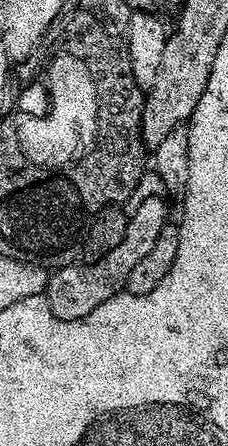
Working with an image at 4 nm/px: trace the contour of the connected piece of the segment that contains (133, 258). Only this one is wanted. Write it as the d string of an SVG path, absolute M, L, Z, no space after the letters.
M160 195L146 198L139 206L139 210L128 216L127 230L123 230L123 242L119 242L119 246L108 248L92 262L85 262L89 264L65 264L50 275L43 295L49 301L49 309L59 319L83 318L124 289L127 274L131 274L131 269L155 247L155 241L158 240L163 226L170 219L169 208L162 200Z

